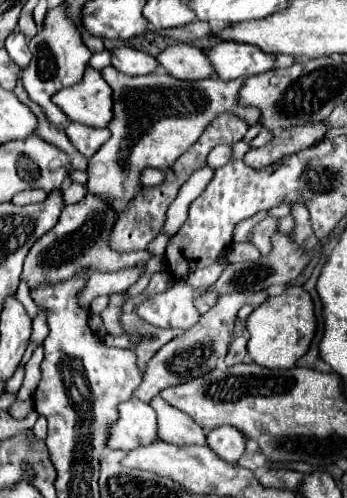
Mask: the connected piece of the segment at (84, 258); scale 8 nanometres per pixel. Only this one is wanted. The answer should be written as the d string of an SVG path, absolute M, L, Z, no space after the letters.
M86 195L80 203L68 205L62 209L58 223L52 227L52 231L44 233L28 251L24 261L22 279L28 281L30 287L36 287L44 281L56 283L60 279L70 279L80 269L100 269L100 271L116 271L122 267L136 265L140 261L148 261L152 257L150 251L132 251L132 253L118 253L108 247L108 235L112 231L116 213L108 205L108 201Z

